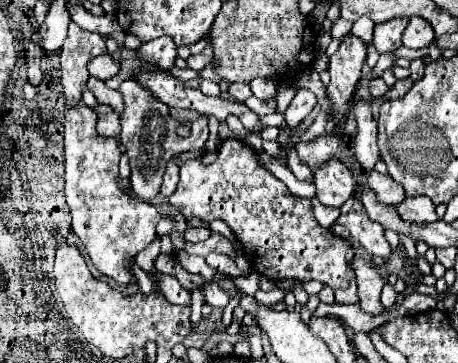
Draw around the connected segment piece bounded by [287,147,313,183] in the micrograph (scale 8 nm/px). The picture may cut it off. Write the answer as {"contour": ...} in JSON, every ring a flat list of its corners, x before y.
{"contour":[[294,147,289,151,287,161,289,169,298,180,313,183,313,172,298,158]]}

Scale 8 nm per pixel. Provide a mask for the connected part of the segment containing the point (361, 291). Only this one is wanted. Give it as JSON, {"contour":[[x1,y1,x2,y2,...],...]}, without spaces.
{"contour":[[355,256,352,260,352,268,357,281,359,306,371,315,379,315,383,311,383,307,379,303,379,295,381,295,381,289,385,285,383,277,363,257]]}

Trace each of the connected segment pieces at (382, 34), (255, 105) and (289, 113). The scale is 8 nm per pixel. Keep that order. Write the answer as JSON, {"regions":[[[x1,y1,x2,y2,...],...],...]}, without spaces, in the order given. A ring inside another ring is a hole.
{"regions":[[[391,19,387,23,375,25,375,37,373,37,373,47,379,53,395,51,401,47,401,35,407,27,409,19]],[[255,96,249,97,246,100,245,104,251,111,257,113,257,115,267,115,267,113,275,113,275,101,271,99,271,101,263,101,261,99,257,99]],[[299,89,295,93,291,105,285,111,285,125,289,129,297,129,317,103,319,103,319,99,309,89]]]}

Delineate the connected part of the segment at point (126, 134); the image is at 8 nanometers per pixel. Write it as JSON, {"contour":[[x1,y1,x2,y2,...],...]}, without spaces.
{"contour":[[135,79,123,81,119,87,119,93,123,95,123,101,125,101,125,111,121,115,121,137,119,139,129,155,131,187,139,199,151,201,159,193,161,179,163,179,169,159,173,159,181,151,203,149,207,135,209,135,207,121,203,121,203,119,197,119,193,123,185,121,187,127,191,127,191,135,187,139,179,139,177,127,181,121,173,119,169,115,167,105,159,103,153,95,147,95,147,91,143,91,143,87,139,87,139,83,135,83]]}

